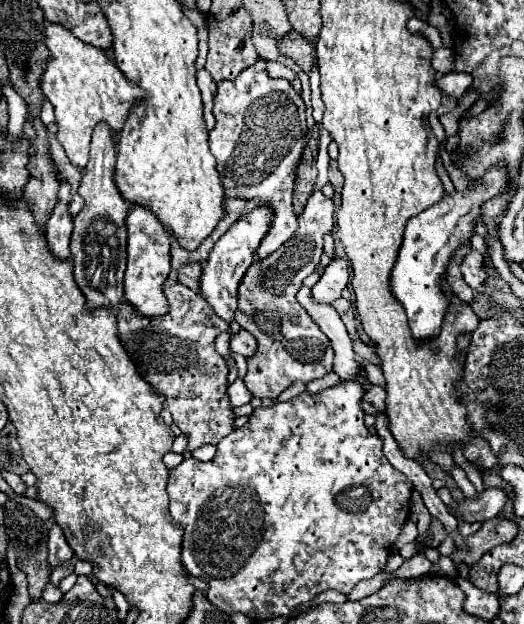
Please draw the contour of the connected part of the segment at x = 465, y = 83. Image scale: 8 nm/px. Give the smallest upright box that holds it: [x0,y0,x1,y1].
[436,73,472,99]

